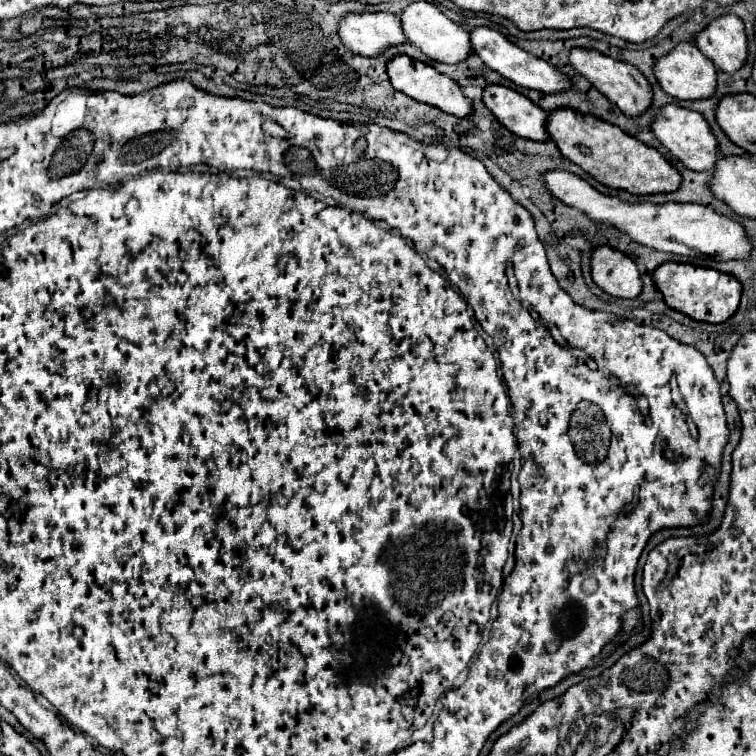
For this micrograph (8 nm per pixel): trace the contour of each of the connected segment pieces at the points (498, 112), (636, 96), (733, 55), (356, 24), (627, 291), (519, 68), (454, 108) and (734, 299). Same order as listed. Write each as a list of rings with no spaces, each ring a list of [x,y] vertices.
[[[490,84],[482,92],[482,102],[512,134],[528,140],[548,140],[548,132],[544,128],[546,112],[532,104],[520,92],[506,86]]]
[[[572,48],[568,62],[580,76],[584,76],[600,94],[604,94],[612,104],[616,104],[624,114],[638,116],[650,106],[650,100],[652,100],[650,84],[640,74],[640,70],[636,70],[632,64],[624,64],[620,60],[614,60],[610,56],[600,54],[598,50],[590,50],[590,48]]]
[[[720,16],[696,34],[694,46],[722,72],[736,72],[746,60],[746,34],[738,16]]]
[[[360,12],[344,14],[338,22],[338,38],[360,56],[378,56],[388,46],[406,42],[396,14]]]
[[[610,246],[592,248],[592,280],[610,296],[636,298],[642,290],[640,274],[630,256]]]
[[[476,26],[472,28],[470,32],[470,42],[472,42],[472,50],[474,54],[494,72],[502,74],[504,78],[508,78],[510,82],[514,82],[516,86],[522,86],[522,88],[530,88],[530,90],[540,90],[540,92],[560,92],[560,90],[566,90],[570,86],[568,78],[558,72],[554,66],[550,66],[548,62],[520,50],[518,46],[514,46],[508,38],[504,38],[500,32],[492,30],[492,28],[486,28],[486,26]]]
[[[398,54],[392,60],[388,60],[386,70],[388,70],[388,78],[390,78],[392,86],[396,90],[404,92],[406,96],[420,100],[420,102],[426,102],[426,104],[432,104],[432,106],[440,108],[442,112],[448,112],[448,114],[454,114],[454,116],[460,116],[460,118],[472,114],[472,102],[462,94],[460,86],[456,82],[452,82],[448,76],[436,72],[432,66],[428,66],[420,60],[408,58],[406,54]]]
[[[664,262],[652,272],[652,280],[656,290],[664,296],[664,302],[690,316],[692,320],[702,320],[702,322],[724,322],[728,320],[740,302],[740,282],[724,272],[704,268],[704,266],[692,266],[692,264],[678,264],[678,262]]]

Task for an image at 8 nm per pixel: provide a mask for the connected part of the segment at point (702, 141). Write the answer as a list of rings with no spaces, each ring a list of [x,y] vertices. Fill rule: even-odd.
[[[666,104],[666,106],[658,108],[656,116],[650,122],[650,130],[662,142],[662,146],[668,148],[668,152],[674,158],[678,158],[686,168],[698,170],[698,172],[714,168],[714,162],[718,158],[718,142],[712,136],[702,114],[688,110],[688,108],[682,108],[678,104]]]

